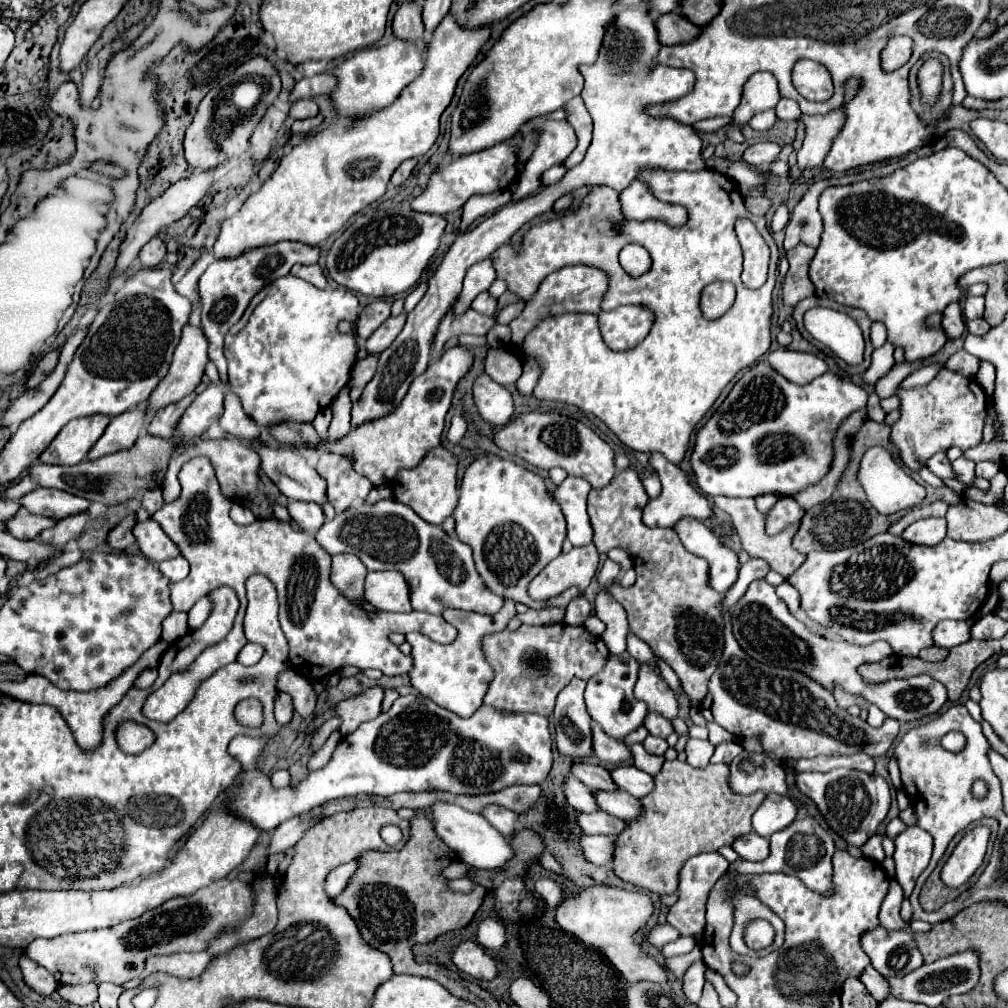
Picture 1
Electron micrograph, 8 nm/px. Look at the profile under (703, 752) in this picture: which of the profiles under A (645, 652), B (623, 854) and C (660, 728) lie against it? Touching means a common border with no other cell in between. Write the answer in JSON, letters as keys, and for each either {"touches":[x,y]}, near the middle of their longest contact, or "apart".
{"A":"apart","B":{"touches":[697,768]},"C":"apart"}

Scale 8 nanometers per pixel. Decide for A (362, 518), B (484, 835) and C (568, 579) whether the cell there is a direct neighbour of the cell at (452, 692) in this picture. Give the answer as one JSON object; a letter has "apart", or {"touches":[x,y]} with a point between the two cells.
{"A":{"touches":[473,611]},"B":"apart","C":"apart"}

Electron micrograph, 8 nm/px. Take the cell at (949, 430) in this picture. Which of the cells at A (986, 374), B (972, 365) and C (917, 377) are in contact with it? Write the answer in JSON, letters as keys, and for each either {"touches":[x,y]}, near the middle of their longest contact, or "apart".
{"A":{"touches":[981,388]},"B":{"touches":[958,372]},"C":{"touches":[923,385]}}

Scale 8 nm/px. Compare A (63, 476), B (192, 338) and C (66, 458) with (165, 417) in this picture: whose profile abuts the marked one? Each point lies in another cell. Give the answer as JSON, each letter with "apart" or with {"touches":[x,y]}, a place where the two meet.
{"A":{"touches":[159,437]},"B":{"touches":[171,402]},"C":"apart"}

